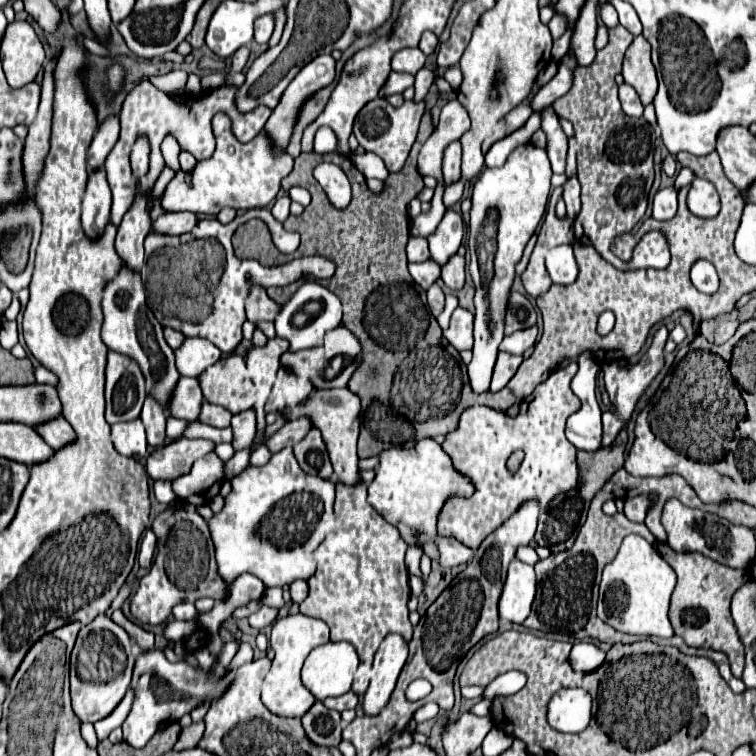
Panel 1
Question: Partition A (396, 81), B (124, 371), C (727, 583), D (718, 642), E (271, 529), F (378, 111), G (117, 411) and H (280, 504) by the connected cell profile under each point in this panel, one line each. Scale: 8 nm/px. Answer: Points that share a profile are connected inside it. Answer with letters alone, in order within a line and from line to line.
A
B G
C D
E H
F

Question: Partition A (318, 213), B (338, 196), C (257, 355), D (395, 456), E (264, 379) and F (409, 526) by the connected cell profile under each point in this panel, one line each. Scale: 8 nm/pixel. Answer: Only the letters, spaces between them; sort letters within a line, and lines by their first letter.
A
B
C E
D F

